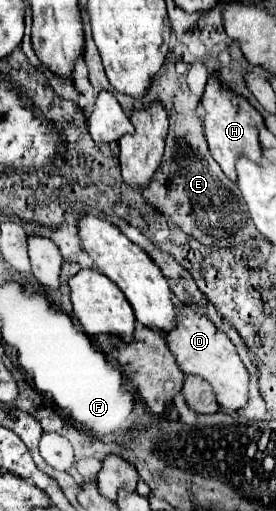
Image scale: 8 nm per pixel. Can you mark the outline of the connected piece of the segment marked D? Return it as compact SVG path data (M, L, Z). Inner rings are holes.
M182 306L176 312L176 324L170 332L166 332L166 344L174 352L176 362L184 374L196 374L202 376L216 394L216 400L220 406L238 410L248 402L248 372L236 354L234 344L228 340L228 336L214 326L212 320L208 320L204 314L196 312L190 306Z

